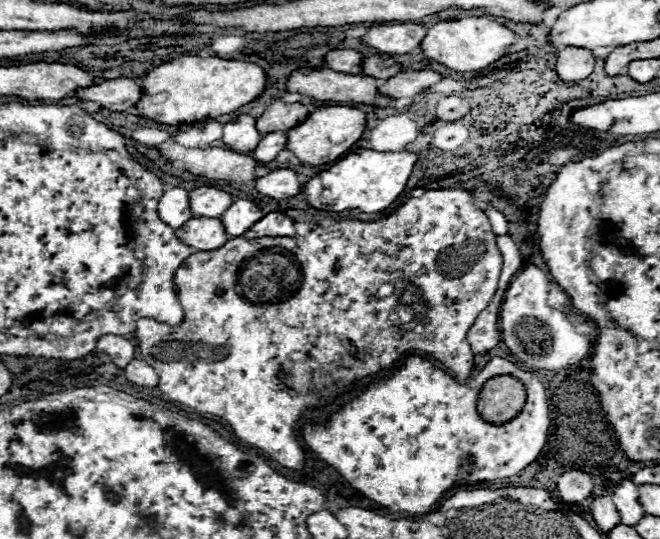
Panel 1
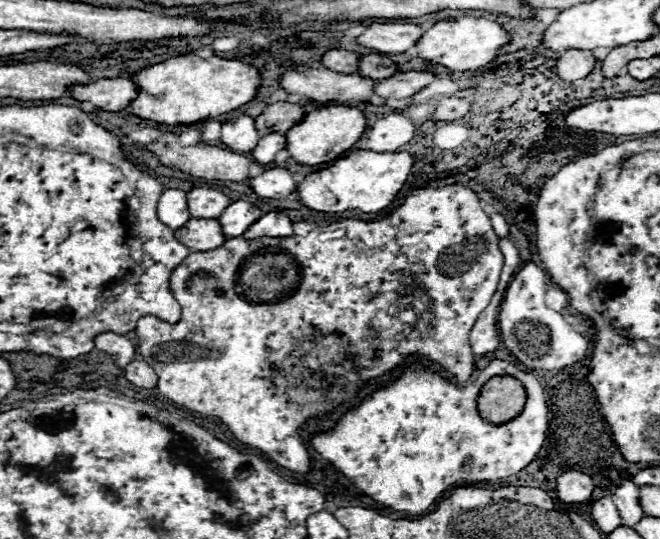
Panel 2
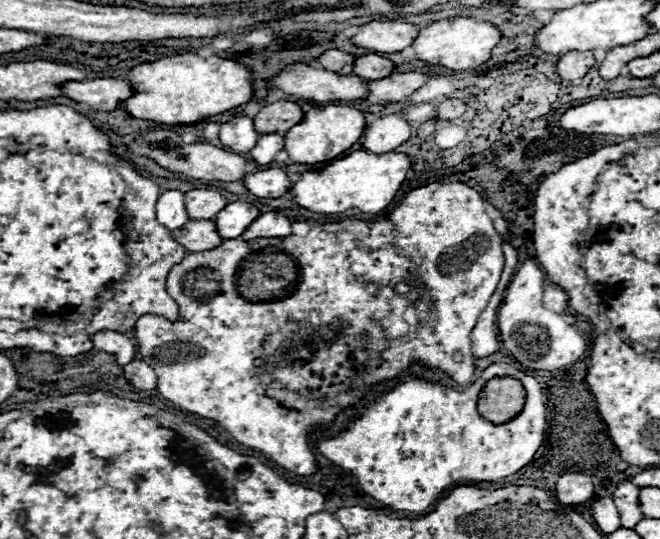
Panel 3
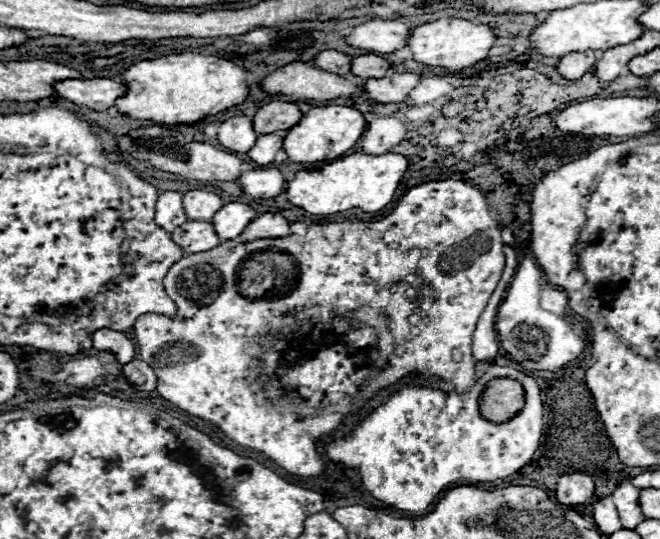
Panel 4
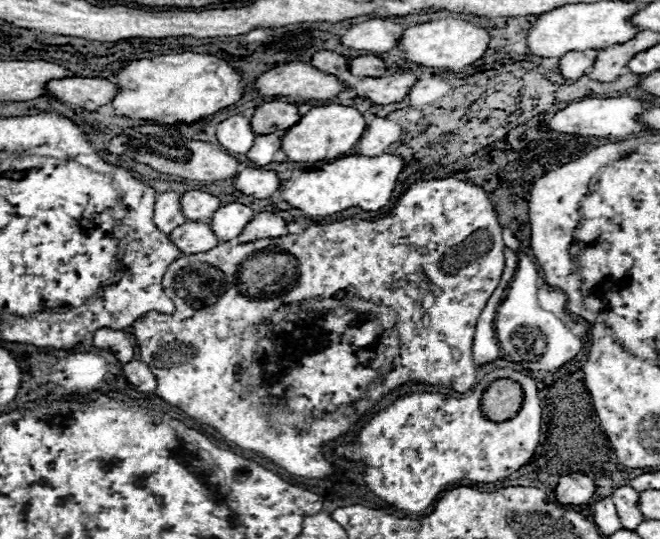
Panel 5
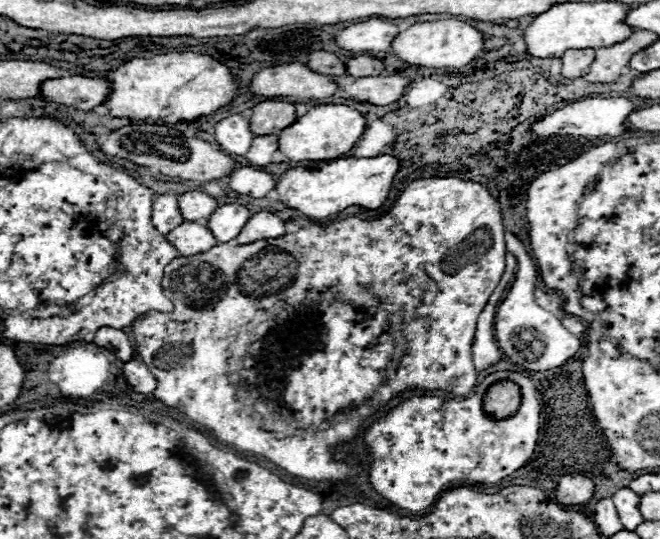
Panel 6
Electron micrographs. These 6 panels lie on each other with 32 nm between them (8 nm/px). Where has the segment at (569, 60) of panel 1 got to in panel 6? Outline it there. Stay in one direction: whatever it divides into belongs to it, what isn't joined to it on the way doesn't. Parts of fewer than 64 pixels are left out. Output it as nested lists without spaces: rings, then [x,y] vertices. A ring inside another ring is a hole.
[[[586,48],[586,50],[566,50],[562,54],[562,76],[564,78],[580,78],[584,76],[586,68],[594,62],[596,50]]]

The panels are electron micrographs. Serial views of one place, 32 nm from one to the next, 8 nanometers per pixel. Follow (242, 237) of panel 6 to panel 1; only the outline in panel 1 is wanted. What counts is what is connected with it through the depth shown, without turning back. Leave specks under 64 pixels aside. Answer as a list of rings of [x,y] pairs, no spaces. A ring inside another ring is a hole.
[[[270,212],[262,222],[256,222],[244,238],[262,238],[262,236],[294,236],[294,222],[292,218],[280,214],[280,212]]]

